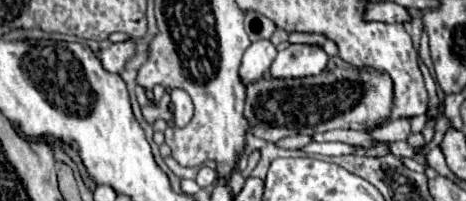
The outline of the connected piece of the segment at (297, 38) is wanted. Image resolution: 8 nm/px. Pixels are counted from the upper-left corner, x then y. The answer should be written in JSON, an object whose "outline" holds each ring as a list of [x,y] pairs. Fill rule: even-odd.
{"outline":[[[289,34],[291,44],[323,44],[325,40],[325,34]]]}

